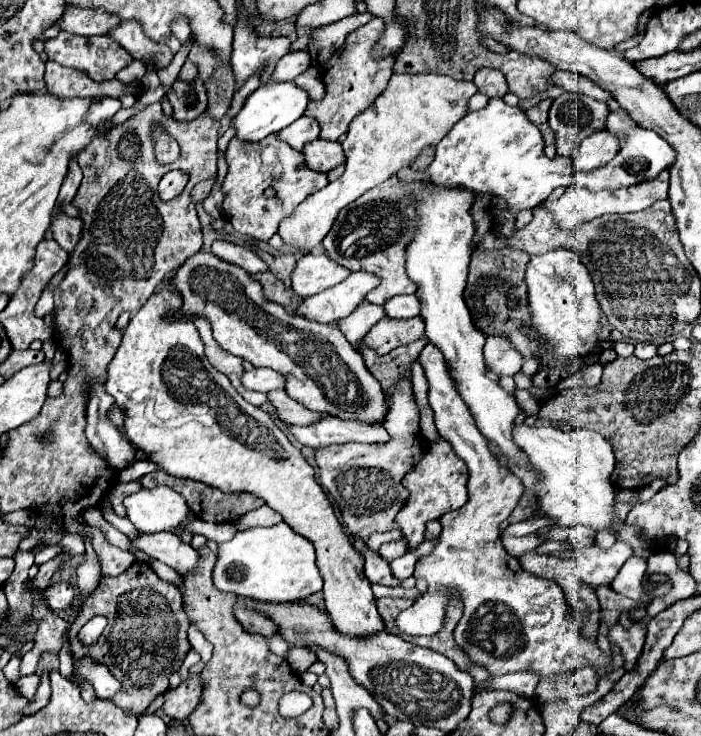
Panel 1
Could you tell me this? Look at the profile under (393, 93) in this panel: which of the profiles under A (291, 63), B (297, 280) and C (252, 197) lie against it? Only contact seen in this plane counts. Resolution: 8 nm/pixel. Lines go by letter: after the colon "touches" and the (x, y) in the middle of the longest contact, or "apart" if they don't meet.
A: apart
B: touches (309, 253)
C: touches (299, 204)

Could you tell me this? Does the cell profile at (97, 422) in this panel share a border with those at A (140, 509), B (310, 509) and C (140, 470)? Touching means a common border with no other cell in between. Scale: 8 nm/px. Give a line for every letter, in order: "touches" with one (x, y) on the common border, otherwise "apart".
A: apart
B: touches (109, 393)
C: touches (127, 467)

